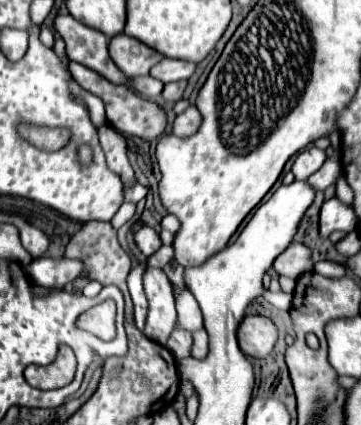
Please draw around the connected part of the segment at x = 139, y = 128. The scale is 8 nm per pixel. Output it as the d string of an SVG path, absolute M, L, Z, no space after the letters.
M71 61L71 73L73 73L73 79L75 79L85 91L89 91L89 93L93 93L93 95L97 95L97 97L103 99L103 103L105 103L105 107L107 107L107 119L109 119L109 123L111 123L119 133L123 133L123 135L133 135L133 137L141 137L141 139L145 139L145 141L153 141L153 139L161 137L161 133L165 131L165 123L167 123L165 111L163 111L157 103L141 99L139 95L131 93L125 85L113 85L111 81L107 81L105 77L101 77L99 73L91 71L89 67L85 67L85 65L81 65L81 63Z

